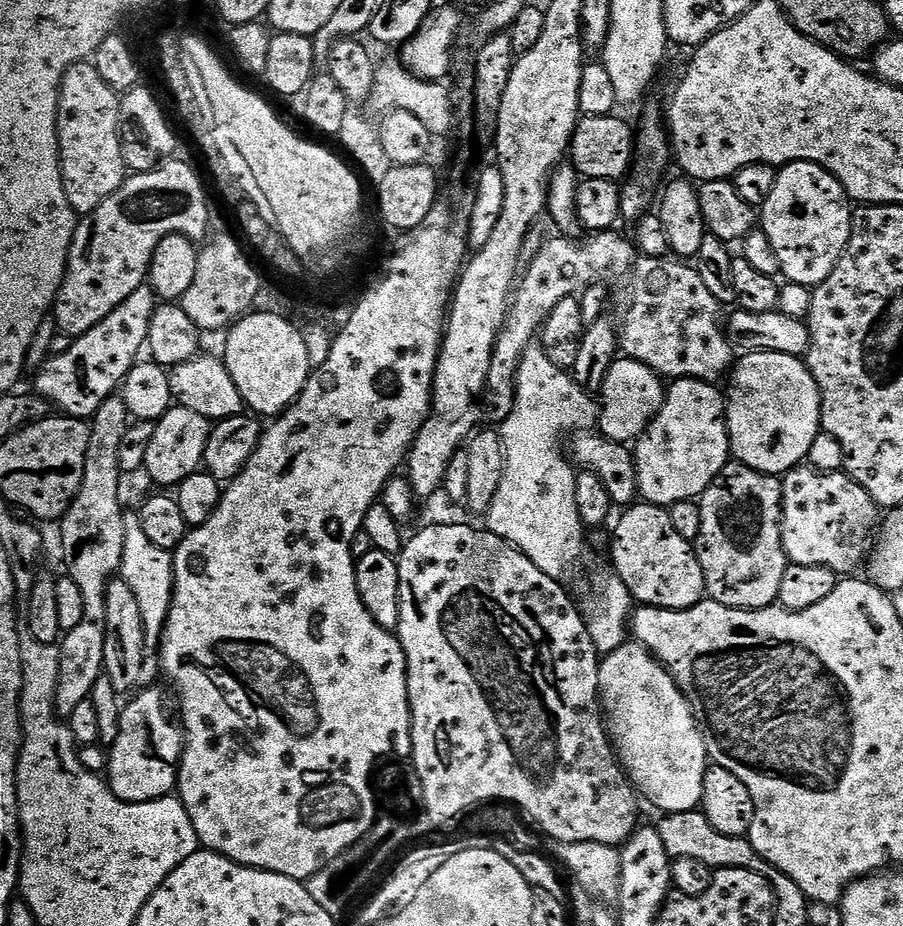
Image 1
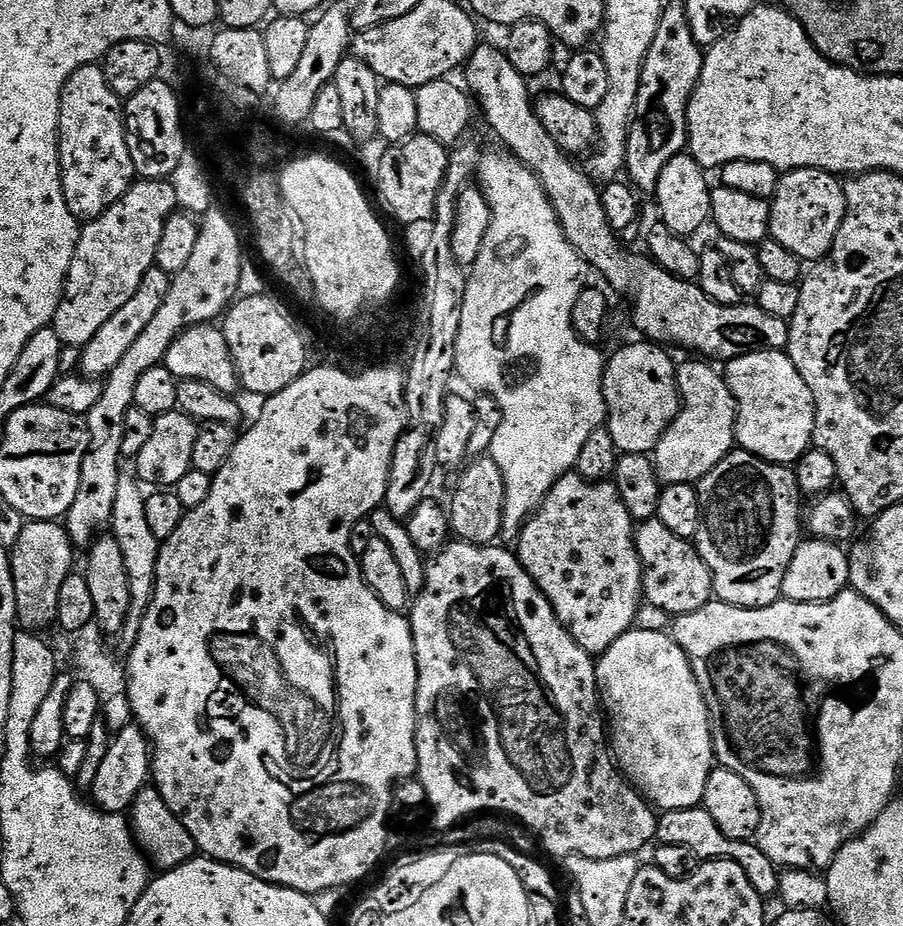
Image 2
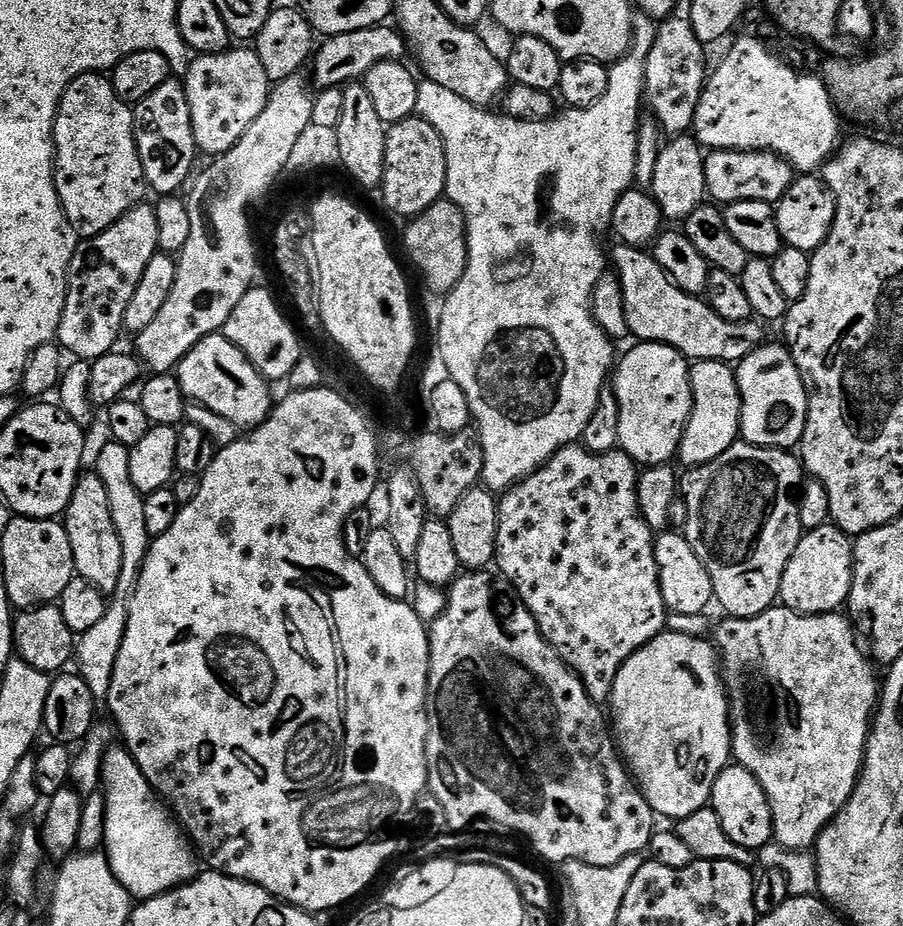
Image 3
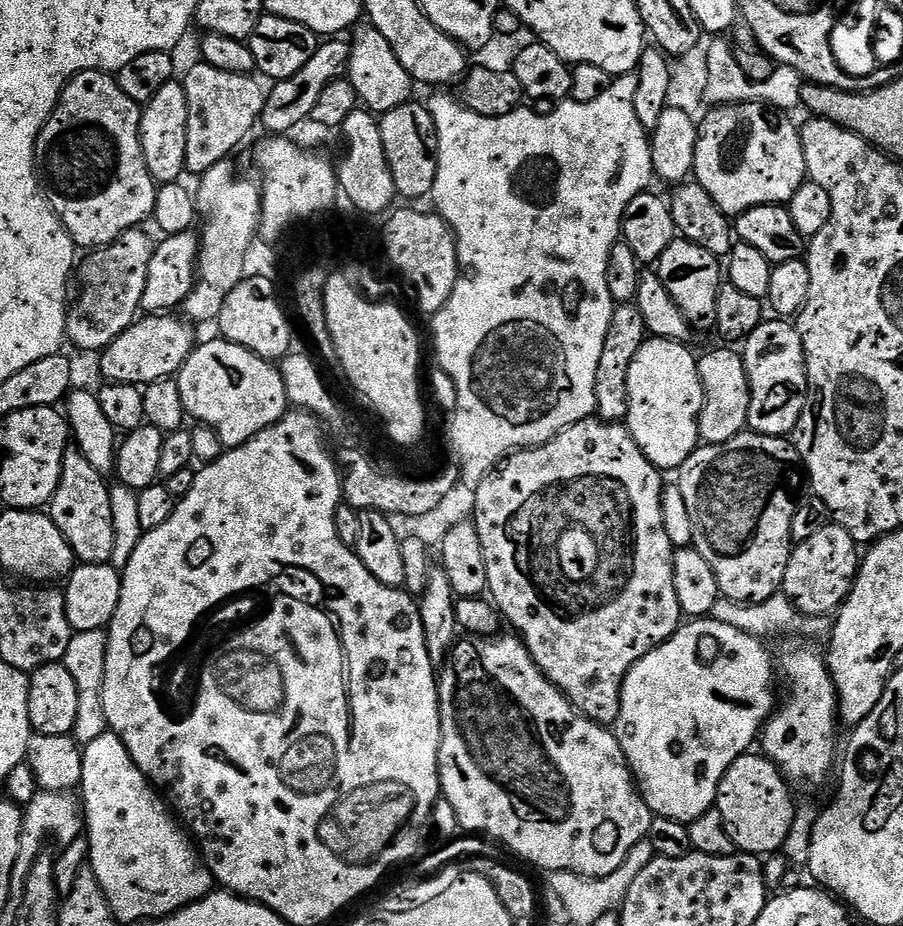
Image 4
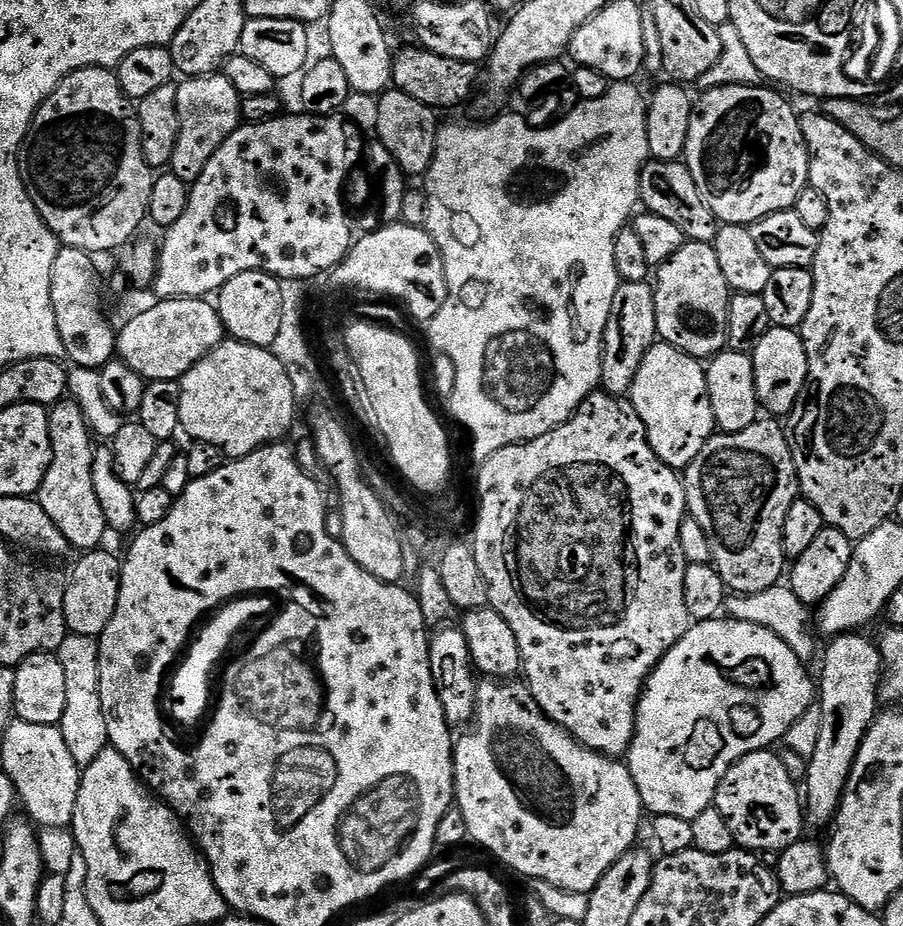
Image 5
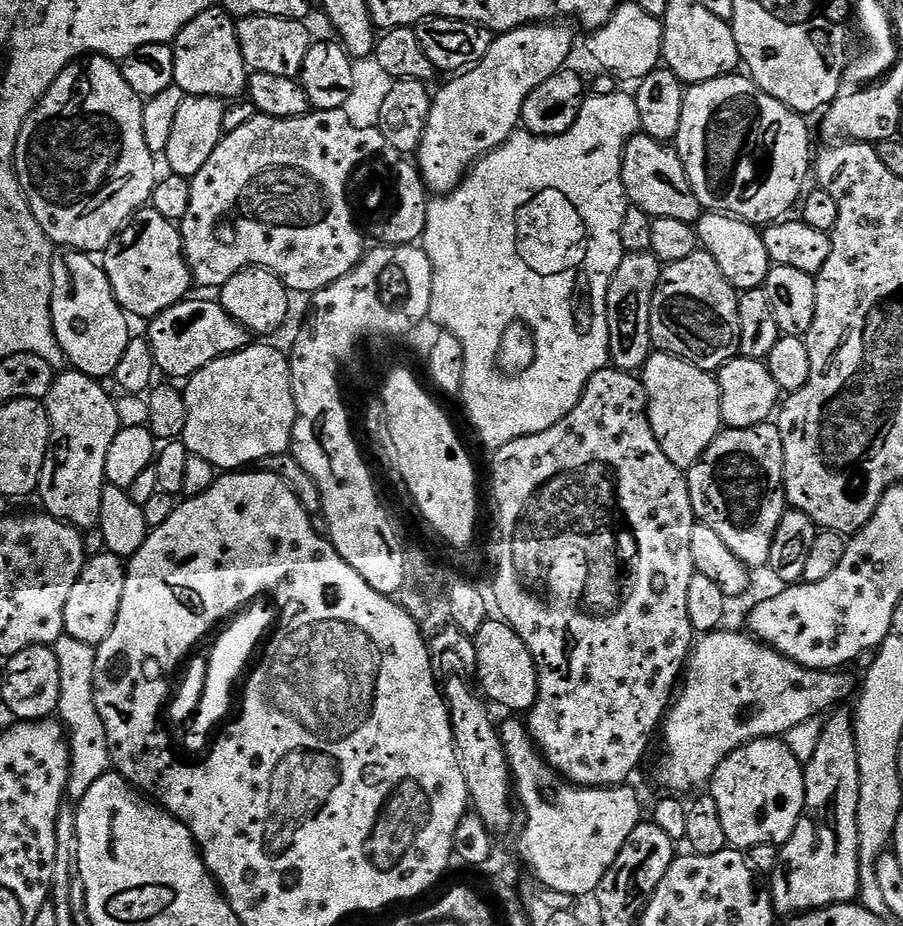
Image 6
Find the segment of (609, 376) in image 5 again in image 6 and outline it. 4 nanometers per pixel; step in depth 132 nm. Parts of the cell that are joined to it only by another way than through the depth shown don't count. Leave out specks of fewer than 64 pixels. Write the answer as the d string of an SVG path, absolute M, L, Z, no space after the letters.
M630 252L625 254L618 270L612 276L608 291L608 358L611 367L623 372L639 373L653 355L650 334L650 306L660 281L662 265L651 252Z

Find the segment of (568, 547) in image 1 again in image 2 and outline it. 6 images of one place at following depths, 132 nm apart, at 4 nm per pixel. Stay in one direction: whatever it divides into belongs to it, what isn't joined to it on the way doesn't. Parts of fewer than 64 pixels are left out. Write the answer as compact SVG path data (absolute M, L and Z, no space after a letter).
M504 154L508 156L488 156L485 155L481 159L480 167L478 169L478 187L481 192L483 192L486 202L490 206L490 230L486 230L486 238L482 242L482 250L478 254L476 263L471 265L470 271L468 272L468 285L466 286L466 298L462 302L462 326L458 330L458 342L456 343L456 372L469 384L472 388L477 388L476 392L483 394L485 396L492 396L496 400L498 406L501 408L501 414L504 415L504 423L498 430L497 434L494 435L494 440L490 455L494 462L498 462L498 470L502 470L502 478L506 482L506 502L504 503L504 530L502 533L503 539L506 541L512 540L512 542L519 541L520 532L522 526L527 523L529 517L533 512L539 508L541 502L545 500L550 494L550 490L560 481L563 476L567 476L569 472L573 471L578 462L578 454L582 454L582 446L586 446L586 438L590 438L590 434L594 434L596 428L603 428L606 424L606 417L608 415L608 407L604 401L604 365L606 363L605 353L600 353L601 350L595 344L587 344L587 342L581 338L575 330L572 329L572 315L574 314L574 306L578 302L578 294L582 294L582 290L586 287L586 280L584 280L584 275L590 272L588 264L581 256L578 254L578 250L574 250L574 246L570 246L570 242L566 238L566 234L562 230L560 225L560 220L556 216L556 211L552 205L552 199L548 196L547 190L544 189L544 185L540 183L539 178L536 177L536 173L520 159L519 156L515 154Z

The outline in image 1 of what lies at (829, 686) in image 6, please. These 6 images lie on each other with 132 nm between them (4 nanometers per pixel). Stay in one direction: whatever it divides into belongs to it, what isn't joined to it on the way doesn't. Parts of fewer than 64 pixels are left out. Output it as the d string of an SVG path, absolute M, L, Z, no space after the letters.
M626 642L600 661L600 695L598 703L610 733L612 747L632 787L642 794L661 813L695 812L701 807L704 795L704 774L710 767L708 751L696 725L692 707L675 678L665 670L664 665L652 653L635 642Z

